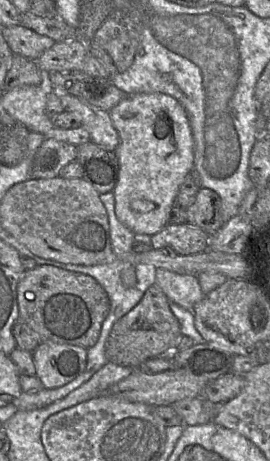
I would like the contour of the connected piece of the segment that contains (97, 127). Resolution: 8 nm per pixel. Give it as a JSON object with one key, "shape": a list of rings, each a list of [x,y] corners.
{"shape":[[[52,88],[51,92],[60,98],[64,110],[78,118],[81,126],[88,131],[90,141],[103,149],[116,151],[119,135],[113,126],[109,112],[71,95],[62,88]]]}

